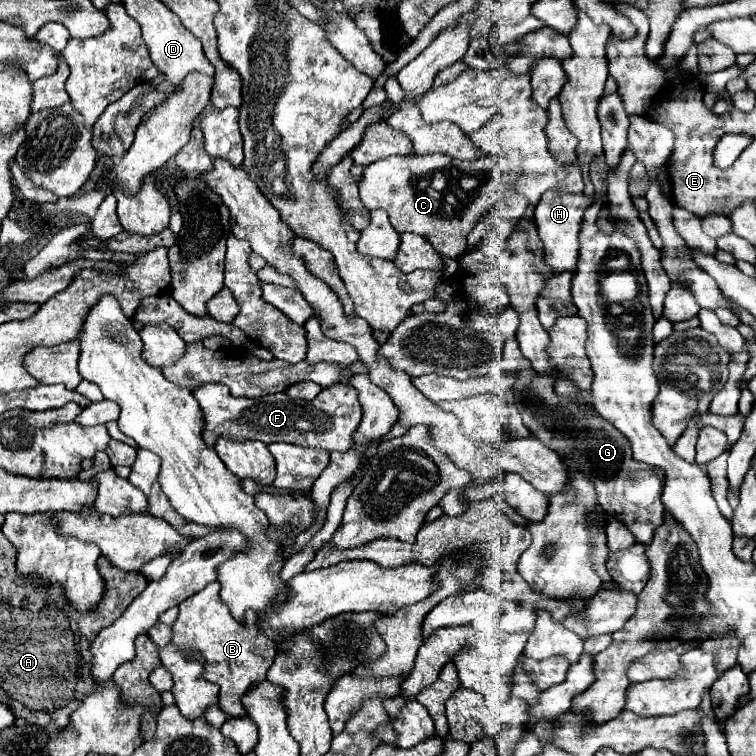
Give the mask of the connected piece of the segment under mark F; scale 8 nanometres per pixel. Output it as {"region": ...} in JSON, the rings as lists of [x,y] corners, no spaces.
{"region":[[[204,384],[192,392],[204,412],[204,442],[212,448],[220,436],[244,442],[262,440],[264,444],[288,442],[304,448],[322,448],[328,452],[348,452],[352,448],[352,432],[358,428],[362,408],[358,392],[348,384],[324,388],[318,398],[306,402],[290,398],[286,392],[268,394],[264,398],[234,398],[222,384]]]}

